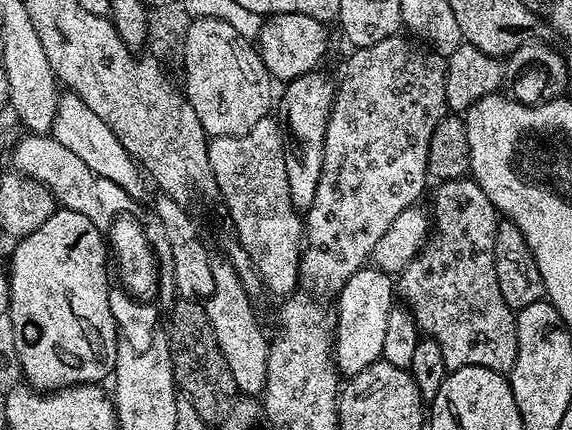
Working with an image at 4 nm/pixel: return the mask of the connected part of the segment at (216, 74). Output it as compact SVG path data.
M203 16L191 19L187 28L187 36L184 38L183 46L183 62L181 67L186 70L186 88L184 84L184 95L187 104L192 106L192 110L196 110L196 118L200 118L200 126L204 126L207 137L216 136L243 136L248 134L248 130L252 130L252 126L256 126L256 122L260 122L266 116L271 115L270 103L275 103L276 87L275 81L272 79L268 69L264 66L262 56L258 53L257 47L251 41L246 40L232 26L228 26L228 22L220 22L220 18L204 18Z

